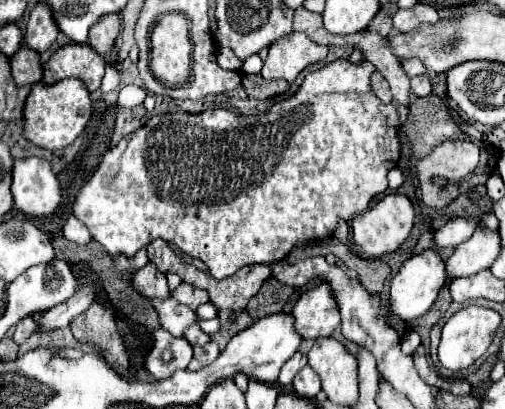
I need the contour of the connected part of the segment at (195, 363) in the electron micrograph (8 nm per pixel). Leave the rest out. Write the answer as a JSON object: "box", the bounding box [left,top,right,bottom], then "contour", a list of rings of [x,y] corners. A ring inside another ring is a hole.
{"box":[189,343,219,371],"contour":[[[207,343],[205,347],[195,347],[195,355],[193,355],[193,359],[191,359],[191,363],[189,363],[189,371],[199,371],[199,369],[203,369],[205,365],[209,365],[209,363],[213,363],[215,359],[217,359],[217,355],[219,355],[219,347],[217,347],[217,343]]]}

